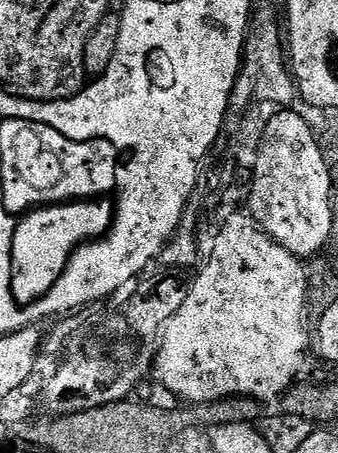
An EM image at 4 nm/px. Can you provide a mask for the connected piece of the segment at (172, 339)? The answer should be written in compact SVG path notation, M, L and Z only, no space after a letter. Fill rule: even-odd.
M239 218L231 219L231 226L228 227L226 233L220 236L220 239L217 240L216 251L214 252L214 256L208 266L204 268L204 271L201 271L201 280L197 280L197 288L193 288L193 296L189 296L189 304L185 304L185 308L181 308L181 316L177 316L177 320L166 320L165 327L160 329L159 332L159 341L161 340L161 345L157 348L157 356L152 357L151 360L151 372L157 375L157 380L162 384L163 387L166 388L169 392L174 392L175 395L178 396L179 401L184 402L186 405L197 405L197 404L205 404L205 403L215 403L218 400L227 399L229 397L250 397L252 399L258 400L260 402L267 401L268 396L276 396L280 397L282 393L286 391L290 387L291 382L289 379L293 376L293 367L297 364L297 355L301 352L301 315L305 312L305 268L300 259L296 256L291 256L289 251L285 248L280 248L277 243L268 236L265 235L259 228L255 227L252 223L246 222L244 224L243 221L239 220Z

